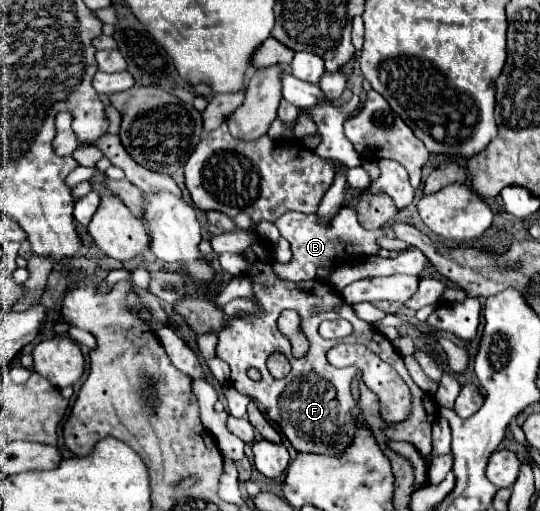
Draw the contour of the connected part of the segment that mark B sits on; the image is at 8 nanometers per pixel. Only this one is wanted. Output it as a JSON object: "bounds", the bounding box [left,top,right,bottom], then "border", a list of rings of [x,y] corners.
{"bounds":[275,206,385,280],"border":[[[343,206],[331,220],[323,220],[317,212],[303,214],[303,212],[287,212],[275,220],[279,234],[290,243],[293,260],[289,264],[275,264],[275,272],[279,278],[285,280],[311,280],[317,276],[319,268],[331,268],[333,264],[345,264],[349,260],[359,260],[365,256],[373,256],[379,252],[377,240],[385,236],[385,230],[379,228],[375,232],[365,230],[359,220],[357,212],[351,206]]]}

